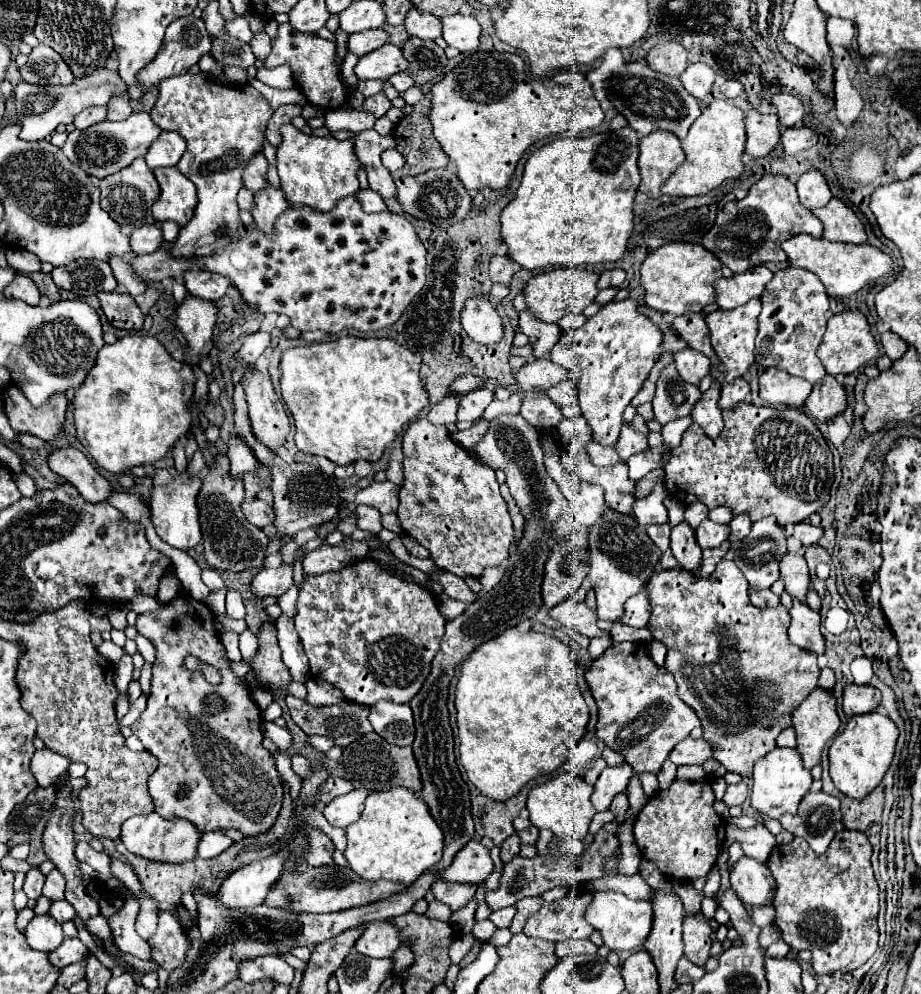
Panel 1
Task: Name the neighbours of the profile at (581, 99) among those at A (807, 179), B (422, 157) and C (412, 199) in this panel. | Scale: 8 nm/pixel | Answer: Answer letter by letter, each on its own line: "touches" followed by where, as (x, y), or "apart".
A: apart
B: touches (433, 132)
C: touches (459, 178)

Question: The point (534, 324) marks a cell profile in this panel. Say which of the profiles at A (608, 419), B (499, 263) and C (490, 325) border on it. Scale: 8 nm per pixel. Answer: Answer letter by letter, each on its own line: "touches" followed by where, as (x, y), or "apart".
A: touches (555, 344)
B: apart
C: apart

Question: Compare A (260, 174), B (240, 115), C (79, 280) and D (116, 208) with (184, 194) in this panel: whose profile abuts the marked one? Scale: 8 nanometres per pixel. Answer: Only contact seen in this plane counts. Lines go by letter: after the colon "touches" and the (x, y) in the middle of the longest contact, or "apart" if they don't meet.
A: apart
B: touches (196, 192)
C: apart
D: touches (155, 198)

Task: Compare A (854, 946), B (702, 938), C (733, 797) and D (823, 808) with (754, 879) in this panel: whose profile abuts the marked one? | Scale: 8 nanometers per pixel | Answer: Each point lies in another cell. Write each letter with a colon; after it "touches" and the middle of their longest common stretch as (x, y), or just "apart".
A: touches (773, 879)
B: apart
C: apart
D: apart

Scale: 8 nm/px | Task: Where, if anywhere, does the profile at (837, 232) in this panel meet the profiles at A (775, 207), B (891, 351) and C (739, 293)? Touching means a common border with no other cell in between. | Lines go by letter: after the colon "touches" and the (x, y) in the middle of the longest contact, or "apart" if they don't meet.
A: touches (819, 221)
B: apart
C: apart

